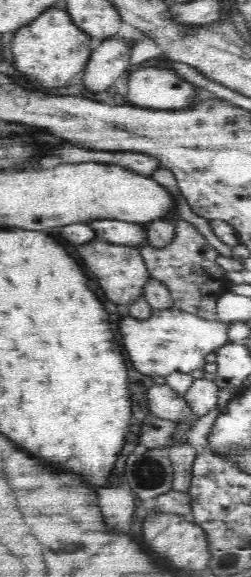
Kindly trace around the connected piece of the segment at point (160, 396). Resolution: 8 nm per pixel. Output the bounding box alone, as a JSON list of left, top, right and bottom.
[148,383,198,423]

